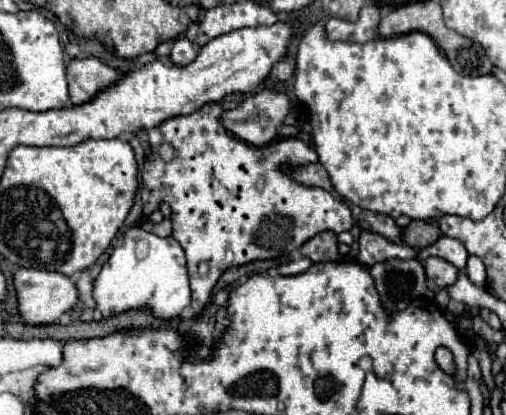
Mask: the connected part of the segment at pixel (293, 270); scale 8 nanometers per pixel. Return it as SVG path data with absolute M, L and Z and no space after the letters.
M300 258L300 260L294 260L294 262L282 264L278 268L278 274L282 274L282 276L296 276L296 274L306 272L310 266L312 266L312 260L310 258Z

